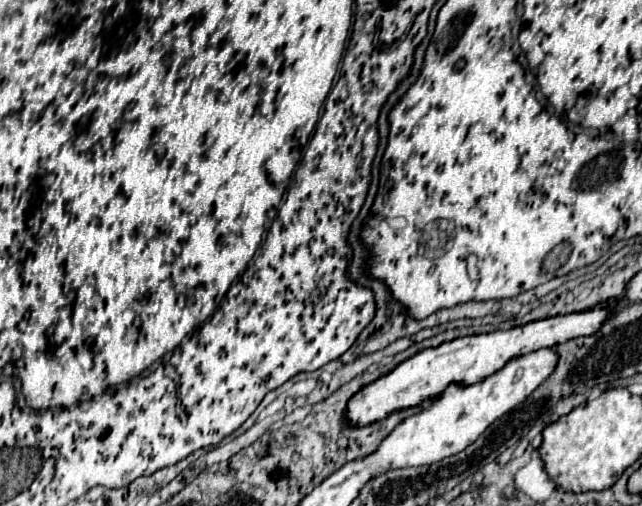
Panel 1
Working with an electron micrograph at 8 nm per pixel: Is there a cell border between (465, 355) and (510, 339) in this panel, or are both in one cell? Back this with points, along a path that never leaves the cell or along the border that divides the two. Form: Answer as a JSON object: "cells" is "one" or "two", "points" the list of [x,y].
{"cells":"one","points":[[489,347]]}

